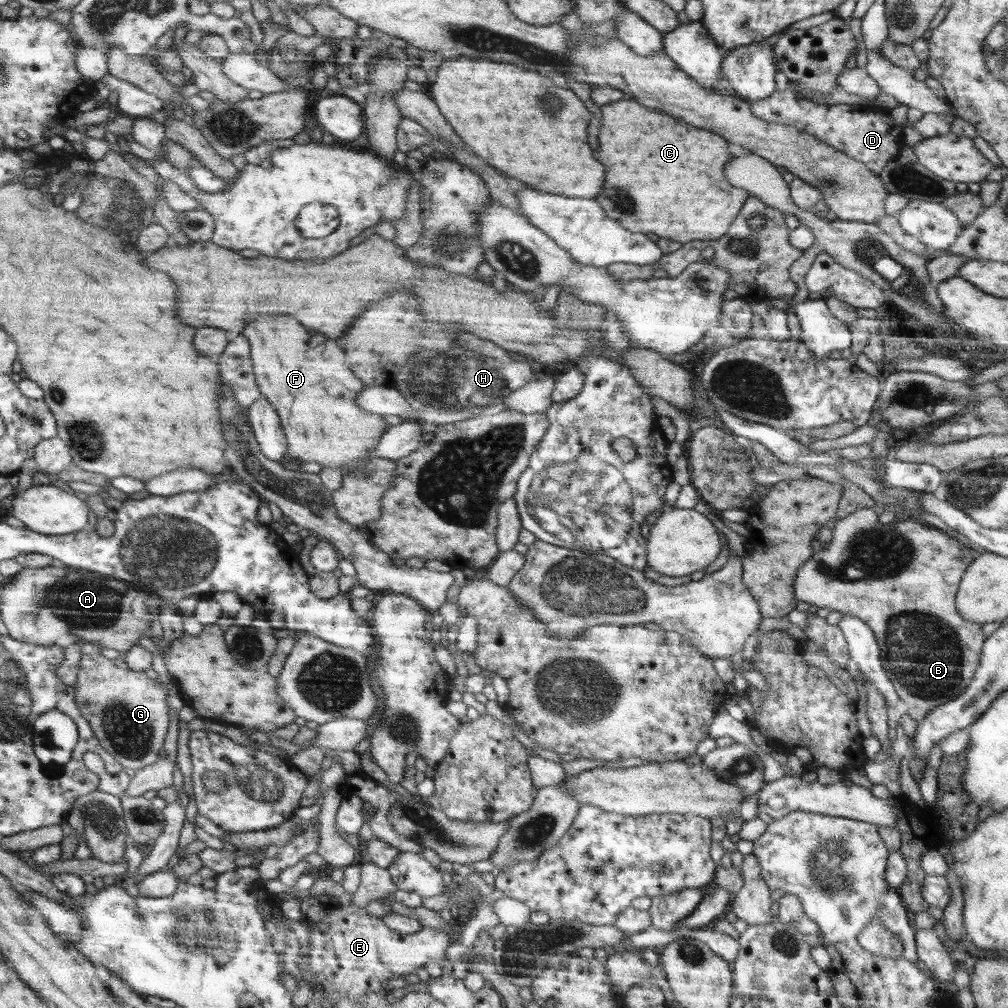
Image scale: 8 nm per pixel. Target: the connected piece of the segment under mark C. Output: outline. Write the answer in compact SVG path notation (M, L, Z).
M636 100L608 104L602 108L602 114L598 160L610 168L610 180L606 180L606 192L596 196L596 200L610 218L616 218L622 228L632 232L654 232L676 242L712 241L726 234L751 194L748 189L734 188L724 178L724 166L732 160L732 154L728 152L730 144L725 138L694 128L664 112L650 110Z

